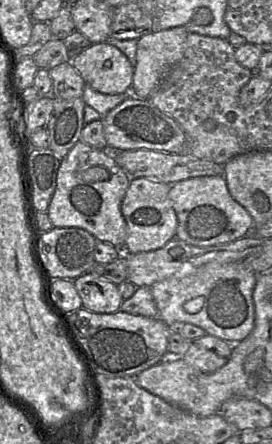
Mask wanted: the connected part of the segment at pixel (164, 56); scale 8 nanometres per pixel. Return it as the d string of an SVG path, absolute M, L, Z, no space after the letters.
M174 27L138 39L131 93L148 99L162 78L183 57L188 32Z

